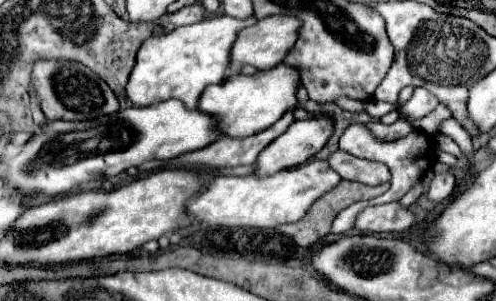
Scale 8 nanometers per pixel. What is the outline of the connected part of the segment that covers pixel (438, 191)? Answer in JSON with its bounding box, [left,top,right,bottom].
[428,171,456,203]

